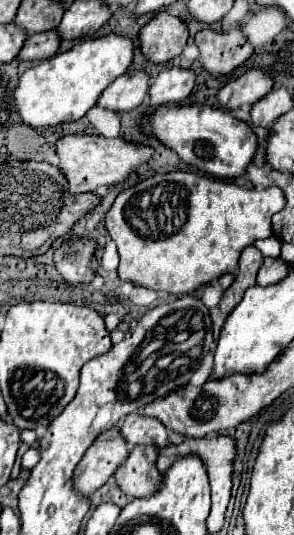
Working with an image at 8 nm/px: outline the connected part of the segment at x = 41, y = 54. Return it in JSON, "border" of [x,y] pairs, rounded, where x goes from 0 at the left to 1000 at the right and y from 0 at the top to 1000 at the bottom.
{"border":[[[160,58],[160,62],[133,62],[133,65],[99,65],[92,77],[78,80],[78,92],[65,95],[58,110],[65,114],[146,114],[167,110],[173,103],[194,99],[201,92],[201,65],[194,58]]]}

